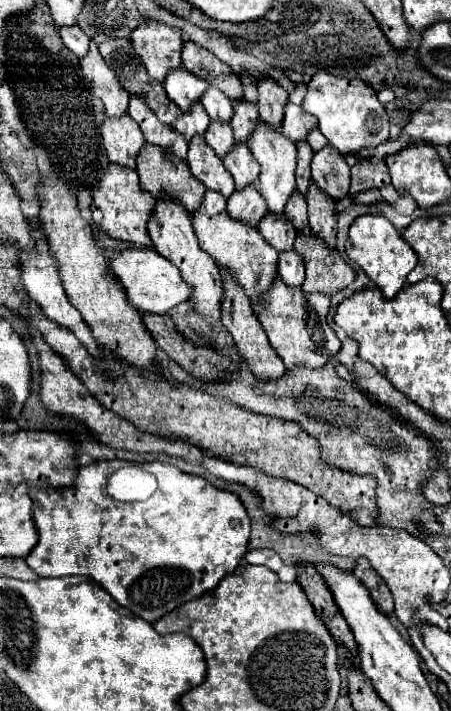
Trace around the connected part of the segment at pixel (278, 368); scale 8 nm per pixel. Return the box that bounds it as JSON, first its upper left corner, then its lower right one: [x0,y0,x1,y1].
[222,271,286,381]

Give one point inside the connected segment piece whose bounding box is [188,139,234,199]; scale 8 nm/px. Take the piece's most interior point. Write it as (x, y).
(205, 167)

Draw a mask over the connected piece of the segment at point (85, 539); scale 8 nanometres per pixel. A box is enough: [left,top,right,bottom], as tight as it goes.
[26,461,250,623]

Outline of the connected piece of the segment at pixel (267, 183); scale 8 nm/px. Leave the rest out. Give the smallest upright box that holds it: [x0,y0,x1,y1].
[248,123,296,217]

